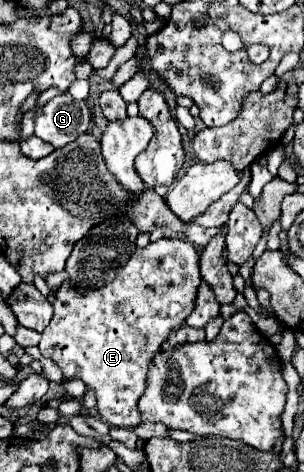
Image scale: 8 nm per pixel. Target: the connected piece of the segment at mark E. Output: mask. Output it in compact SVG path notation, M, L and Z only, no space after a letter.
M162 238L158 242L150 242L146 248L138 248L126 266L118 270L118 276L102 290L90 292L86 296L68 296L62 294L60 288L52 304L54 316L44 328L38 348L46 358L58 364L66 380L78 378L96 392L98 412L106 424L136 428L142 422L136 404L148 384L148 368L156 352L160 352L162 342L168 340L172 330L180 328L180 324L186 322L188 314L196 306L196 292L200 288L200 282L200 254L192 244L178 238Z

